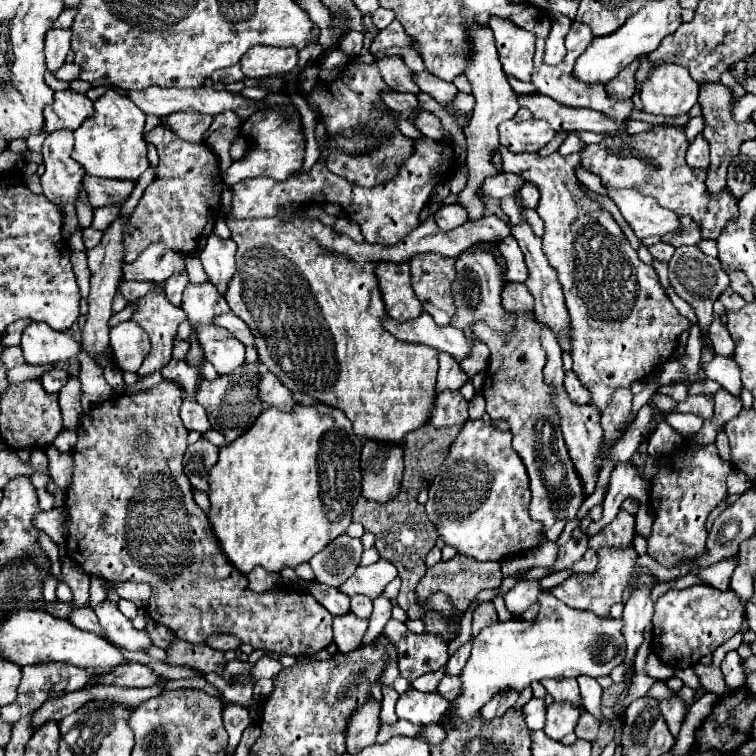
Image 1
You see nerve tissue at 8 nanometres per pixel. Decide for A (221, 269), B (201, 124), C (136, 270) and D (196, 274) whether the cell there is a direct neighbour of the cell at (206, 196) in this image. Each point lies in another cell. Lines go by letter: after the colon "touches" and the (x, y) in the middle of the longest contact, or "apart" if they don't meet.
A: touches (205, 243)
B: touches (179, 135)
C: touches (153, 243)
D: touches (191, 254)

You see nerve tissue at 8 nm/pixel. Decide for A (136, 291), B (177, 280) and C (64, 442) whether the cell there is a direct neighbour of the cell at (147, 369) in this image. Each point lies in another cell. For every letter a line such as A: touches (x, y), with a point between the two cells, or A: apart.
A: touches (146, 294)
B: touches (168, 300)
C: apart

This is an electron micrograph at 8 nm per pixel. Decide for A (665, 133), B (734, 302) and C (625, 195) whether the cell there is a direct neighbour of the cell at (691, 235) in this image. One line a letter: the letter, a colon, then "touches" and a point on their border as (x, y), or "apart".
A: touches (693, 221)
B: apart
C: touches (674, 233)

